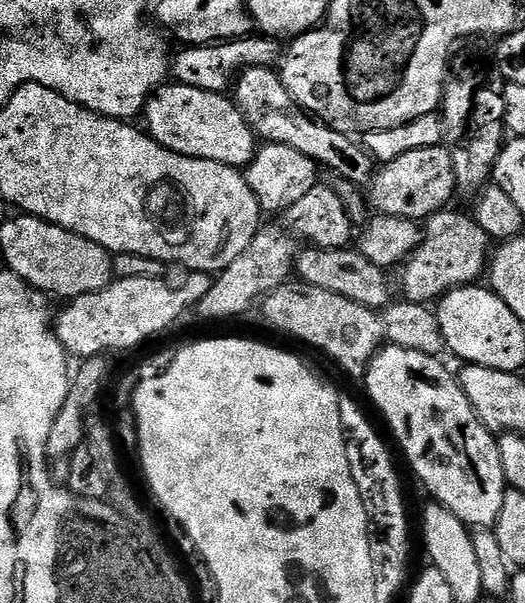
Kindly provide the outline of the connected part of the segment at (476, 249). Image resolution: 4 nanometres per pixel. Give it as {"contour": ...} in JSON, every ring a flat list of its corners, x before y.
{"contour":[[452,210,435,211,426,220,420,243,399,268,398,291,404,294,401,295,403,302,435,304,454,289,473,286,483,269,485,272,492,240,471,214]]}

